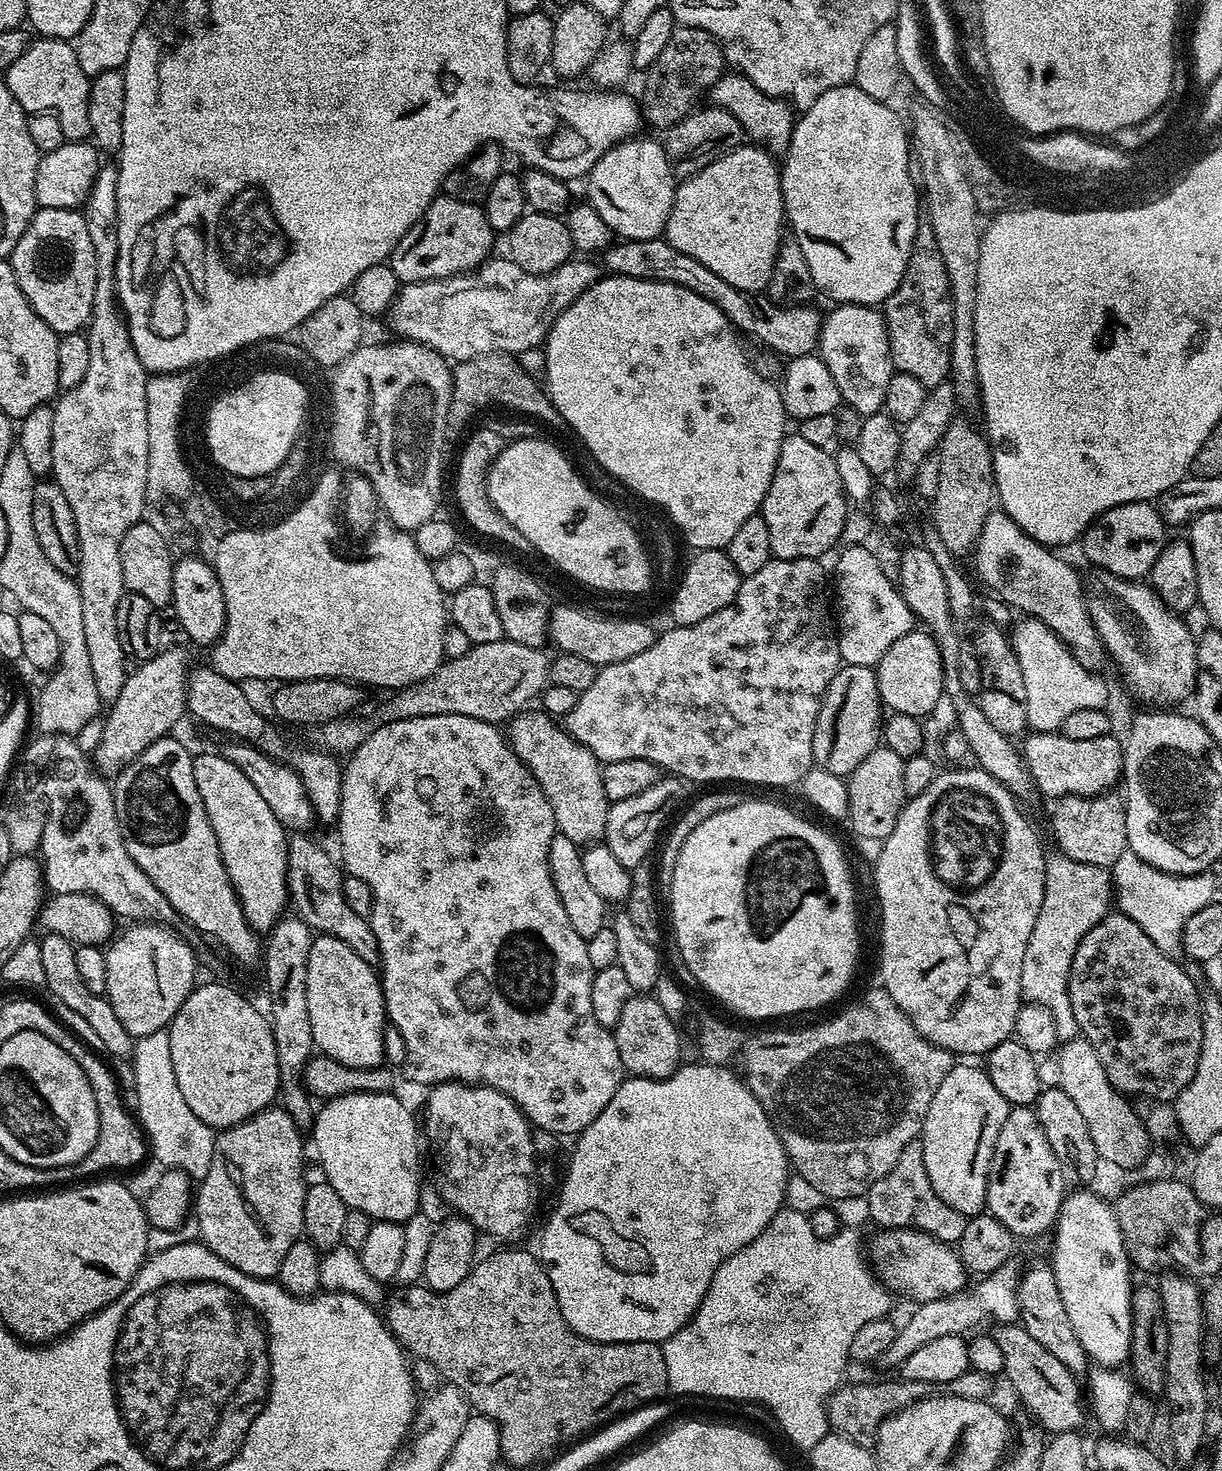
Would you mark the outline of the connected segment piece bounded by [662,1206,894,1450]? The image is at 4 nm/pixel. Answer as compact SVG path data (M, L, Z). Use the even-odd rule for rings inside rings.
M789 1206L781 1207L779 1212L768 1223L768 1228L754 1238L742 1250L735 1252L714 1274L698 1310L692 1319L685 1324L682 1330L678 1330L671 1338L663 1341L662 1347L666 1358L666 1378L669 1389L674 1393L681 1392L684 1396L717 1396L720 1400L749 1400L752 1404L761 1404L772 1411L774 1419L780 1423L784 1436L796 1448L809 1450L820 1442L824 1435L830 1432L828 1423L828 1399L837 1388L841 1387L844 1371L850 1365L850 1342L854 1342L854 1334L866 1326L866 1322L885 1319L892 1308L893 1293L885 1288L879 1275L868 1269L864 1256L860 1253L860 1232L855 1228L841 1227L832 1239L818 1238L814 1230L810 1230L810 1222L807 1215Z

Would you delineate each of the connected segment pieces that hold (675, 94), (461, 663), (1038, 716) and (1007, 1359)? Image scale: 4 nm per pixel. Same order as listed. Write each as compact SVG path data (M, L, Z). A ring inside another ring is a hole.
M678 26L670 34L670 43L643 73L644 89L638 95L638 107L643 119L659 130L667 130L697 107L700 95L707 93L725 75L726 61L720 41L701 28Z
M507 638L498 642L474 644L471 650L462 654L462 658L445 659L443 664L434 670L422 682L393 691L389 700L380 704L380 709L373 716L353 714L334 718L325 724L317 724L307 729L313 745L323 748L337 758L351 756L374 730L381 724L402 722L406 718L422 718L434 714L462 714L466 718L478 718L487 724L497 726L525 711L532 699L539 697L549 683L548 665L550 656L544 648L522 646Z
M1020 618L1016 629L1011 629L1010 639L1018 666L1022 666L1022 679L1026 681L1026 718L1033 731L1057 731L1063 727L1066 718L1078 710L1109 707L1108 688L1102 676L1086 670L1068 646L1041 620Z
M997 1323L994 1328L996 1329L991 1329L990 1334L1002 1350L1003 1375L1008 1376L1017 1398L1034 1416L1032 1418L1050 1434L1077 1431L1081 1427L1084 1412L1086 1416L1086 1410L1085 1407L1083 1410L1080 1402L1082 1388L1076 1382L1075 1373L1062 1365L1050 1350L1043 1349L1025 1330L1023 1324Z

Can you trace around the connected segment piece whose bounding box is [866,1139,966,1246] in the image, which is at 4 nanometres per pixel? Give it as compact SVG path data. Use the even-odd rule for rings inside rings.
M919 1139L910 1141L898 1157L898 1162L870 1190L866 1193L871 1223L880 1224L881 1229L886 1228L917 1228L919 1232L929 1232L943 1244L949 1246L959 1245L962 1230L966 1230L966 1219L958 1210L946 1206L938 1194L934 1194L934 1186L930 1186L930 1174L926 1174L926 1158L924 1145Z

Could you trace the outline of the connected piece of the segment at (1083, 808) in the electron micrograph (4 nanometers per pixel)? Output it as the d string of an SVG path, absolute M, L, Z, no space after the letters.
M1116 794L1103 796L1062 796L1051 801L1052 804L1052 836L1063 855L1068 856L1074 862L1086 862L1090 866L1111 869L1118 858L1128 851L1128 839L1126 838L1126 810L1124 800L1116 797Z

